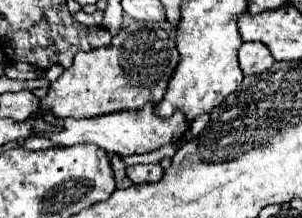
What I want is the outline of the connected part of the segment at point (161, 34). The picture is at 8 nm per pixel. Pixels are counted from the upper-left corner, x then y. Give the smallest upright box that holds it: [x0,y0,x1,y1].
[40,22,176,118]

